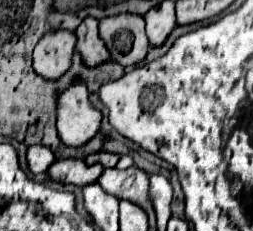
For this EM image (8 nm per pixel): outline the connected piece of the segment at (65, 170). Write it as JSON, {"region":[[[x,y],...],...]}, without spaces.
{"region":[[[58,159],[50,165],[48,175],[52,177],[52,181],[58,183],[72,183],[78,187],[96,183],[98,177],[102,175],[104,167],[102,165],[86,165],[82,159]]]}

